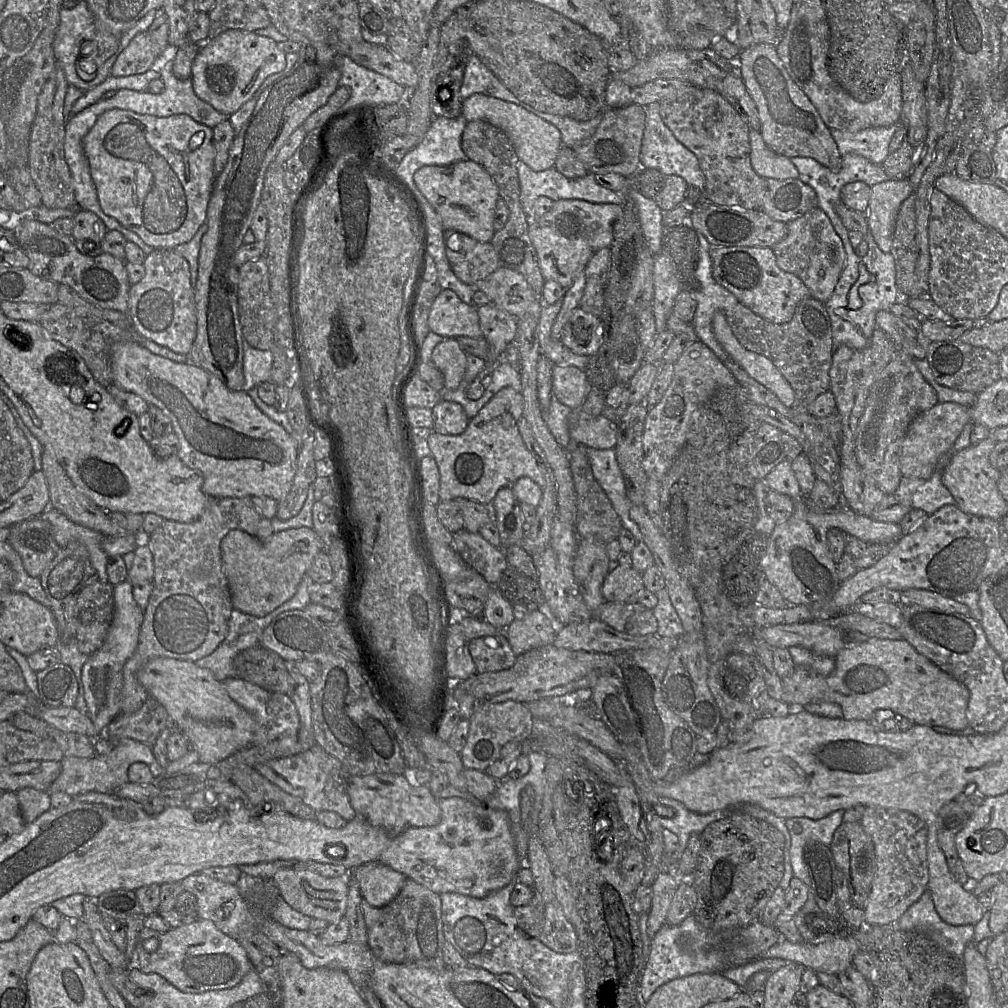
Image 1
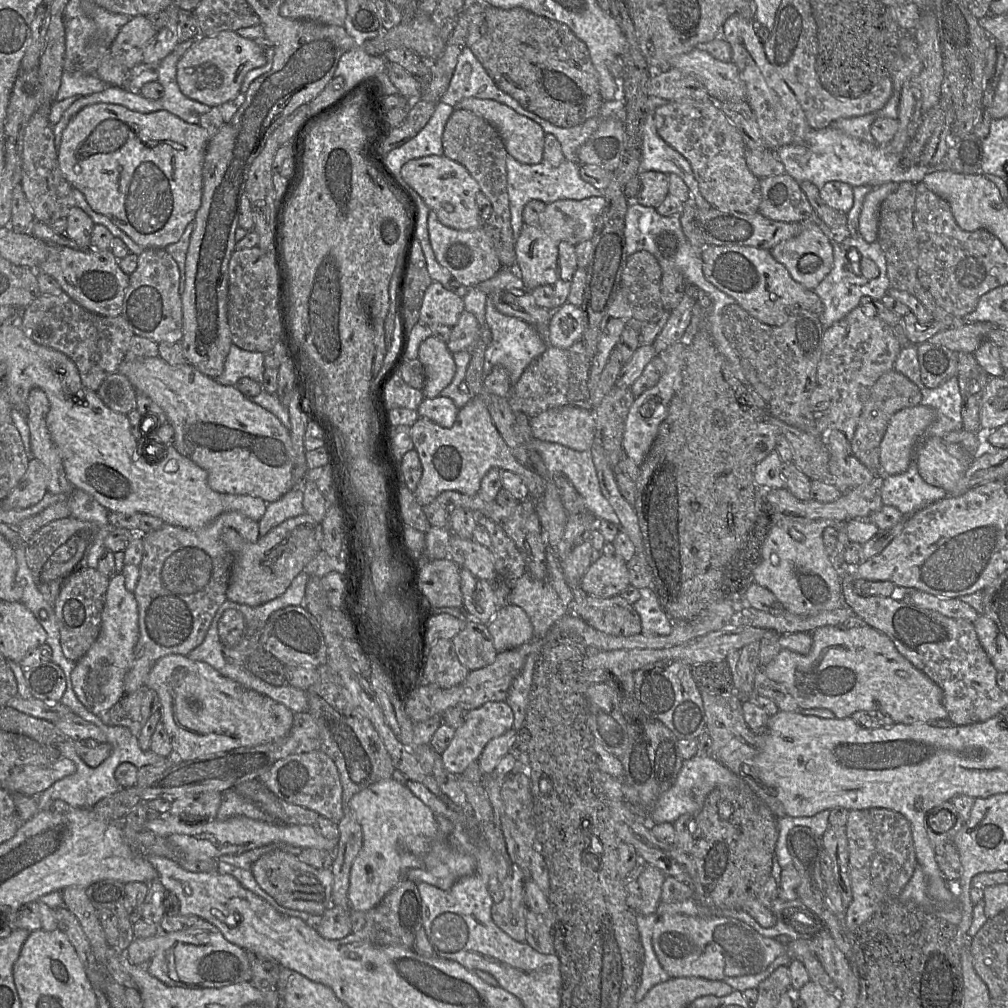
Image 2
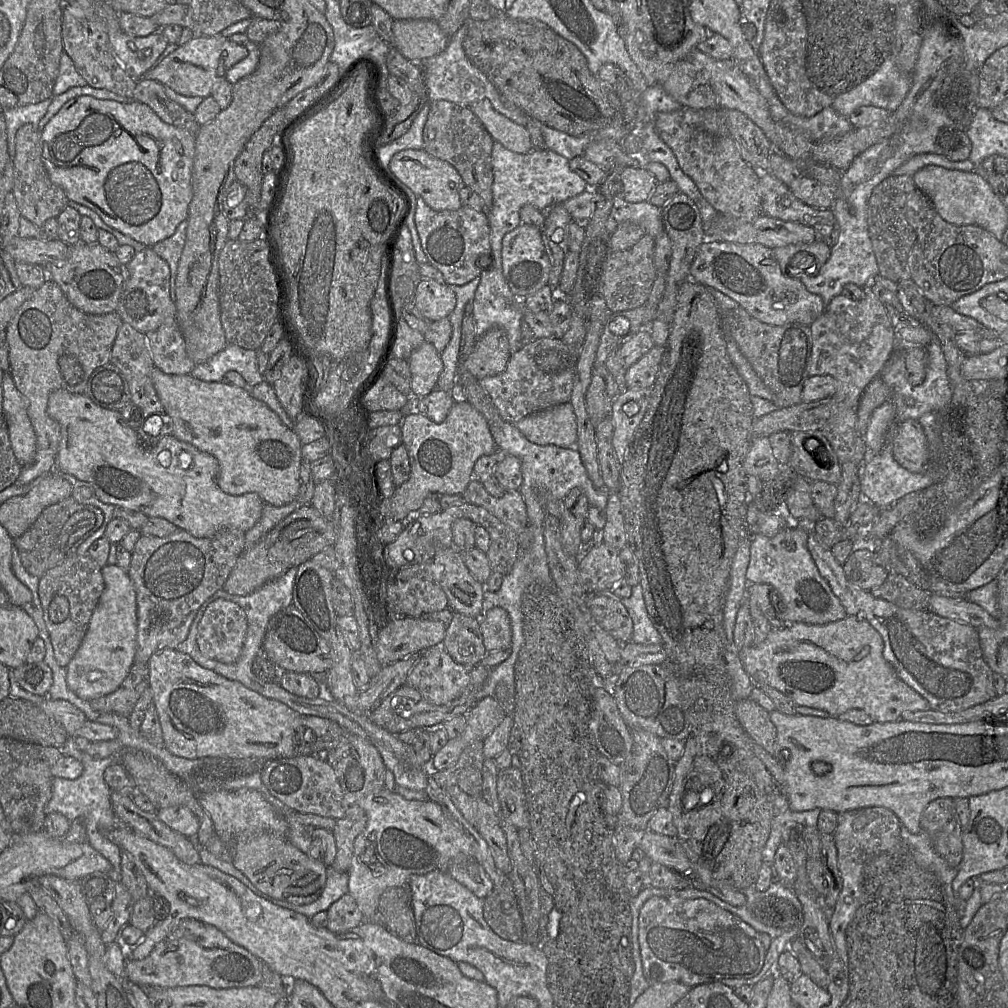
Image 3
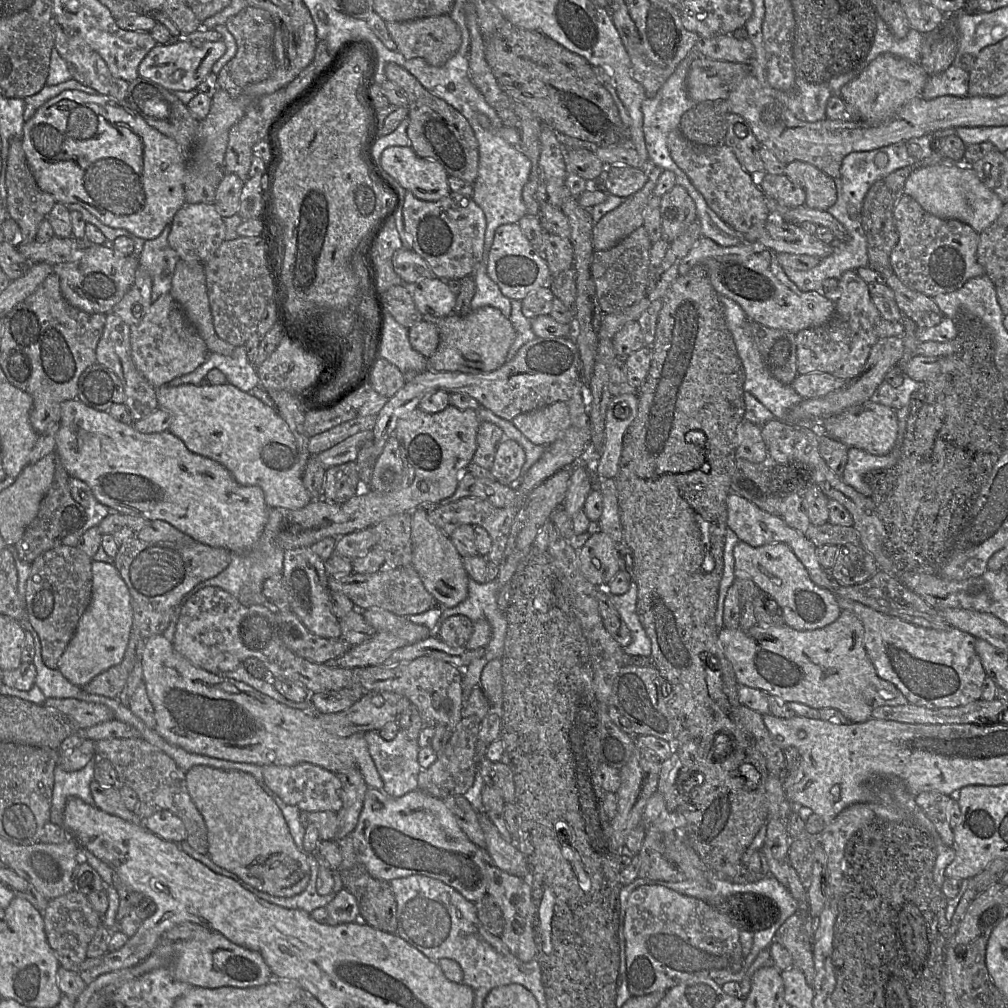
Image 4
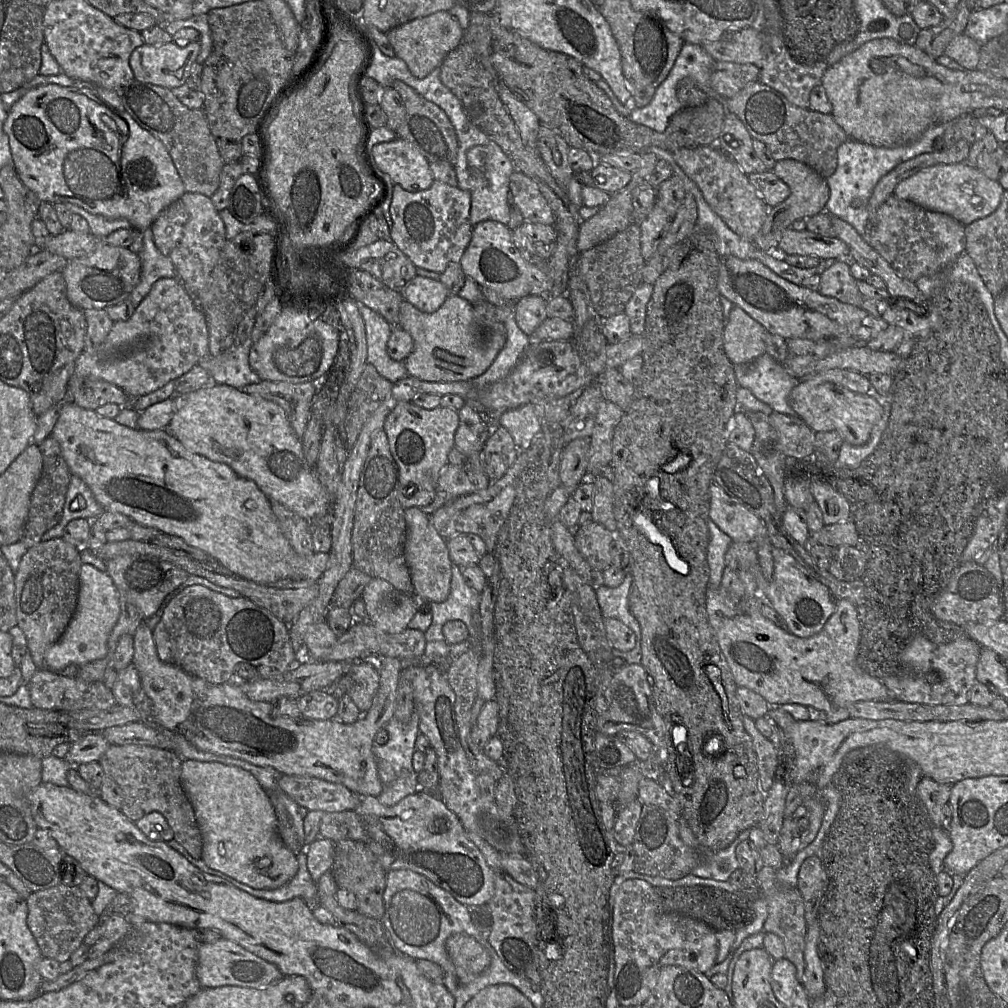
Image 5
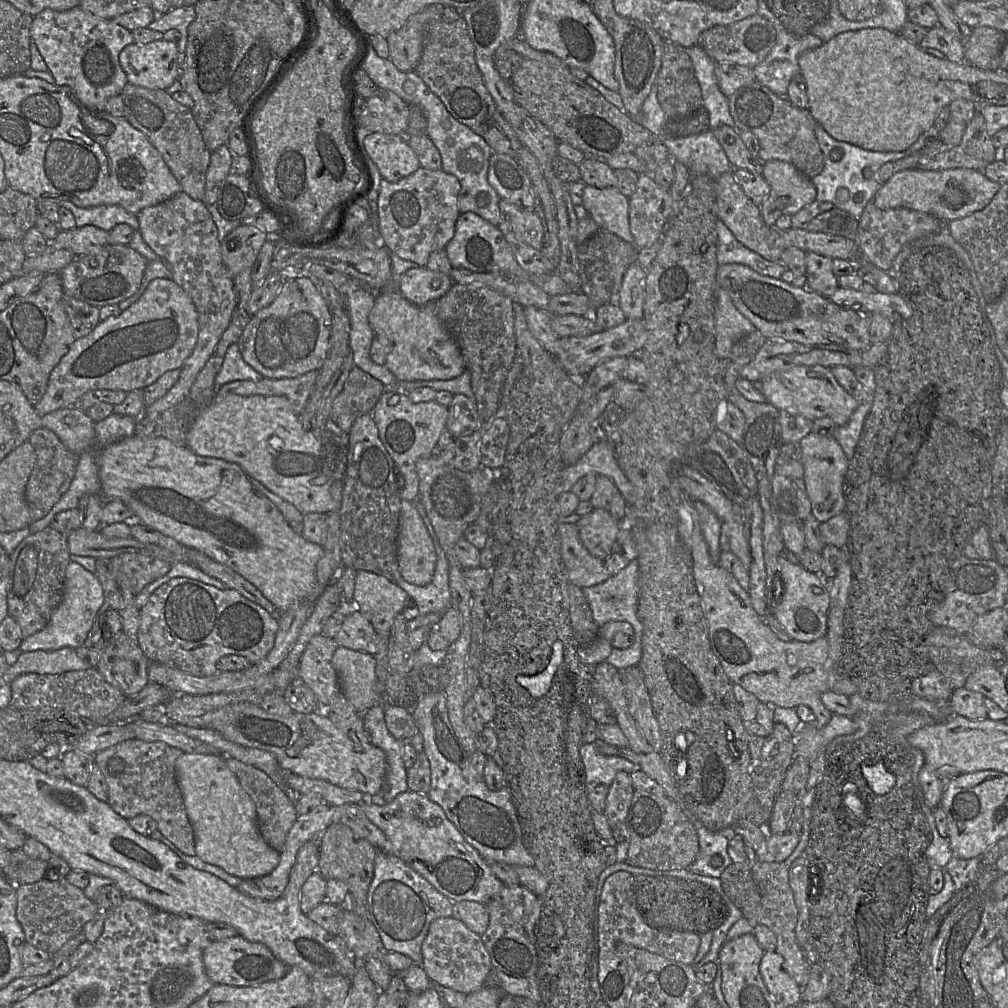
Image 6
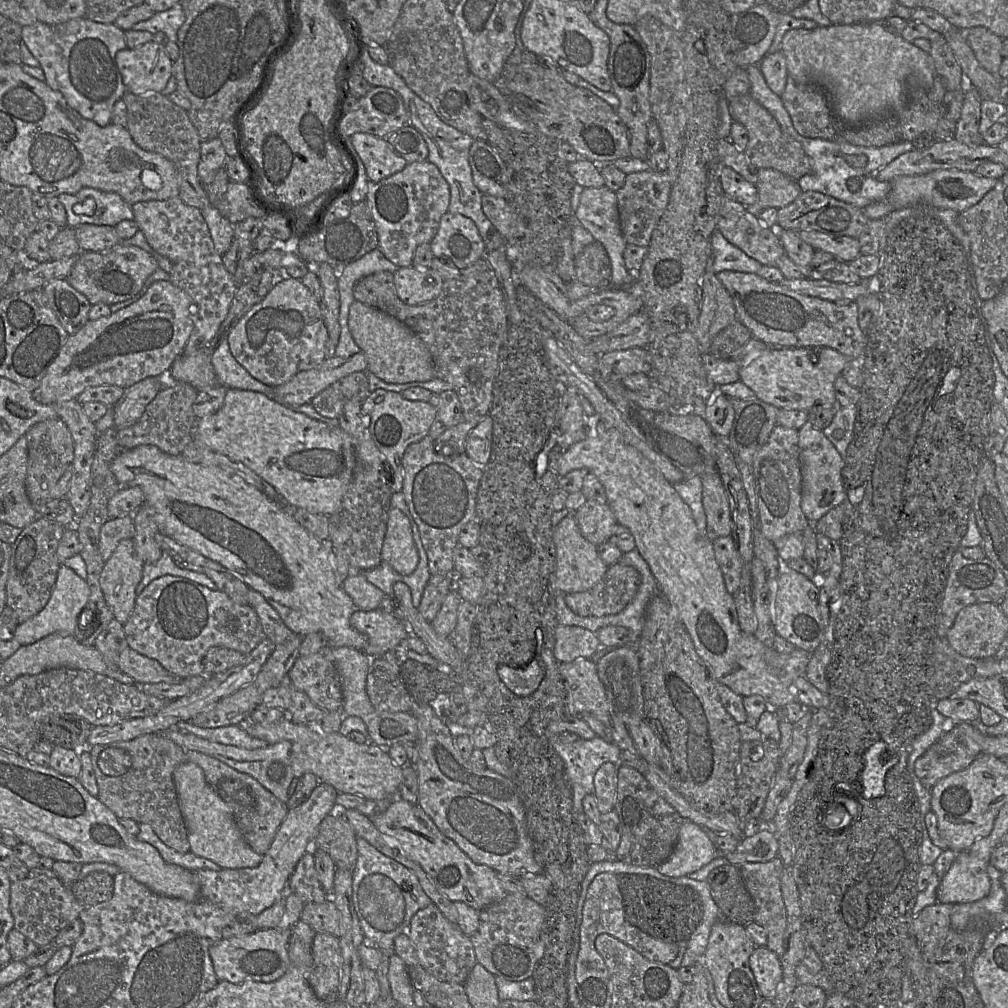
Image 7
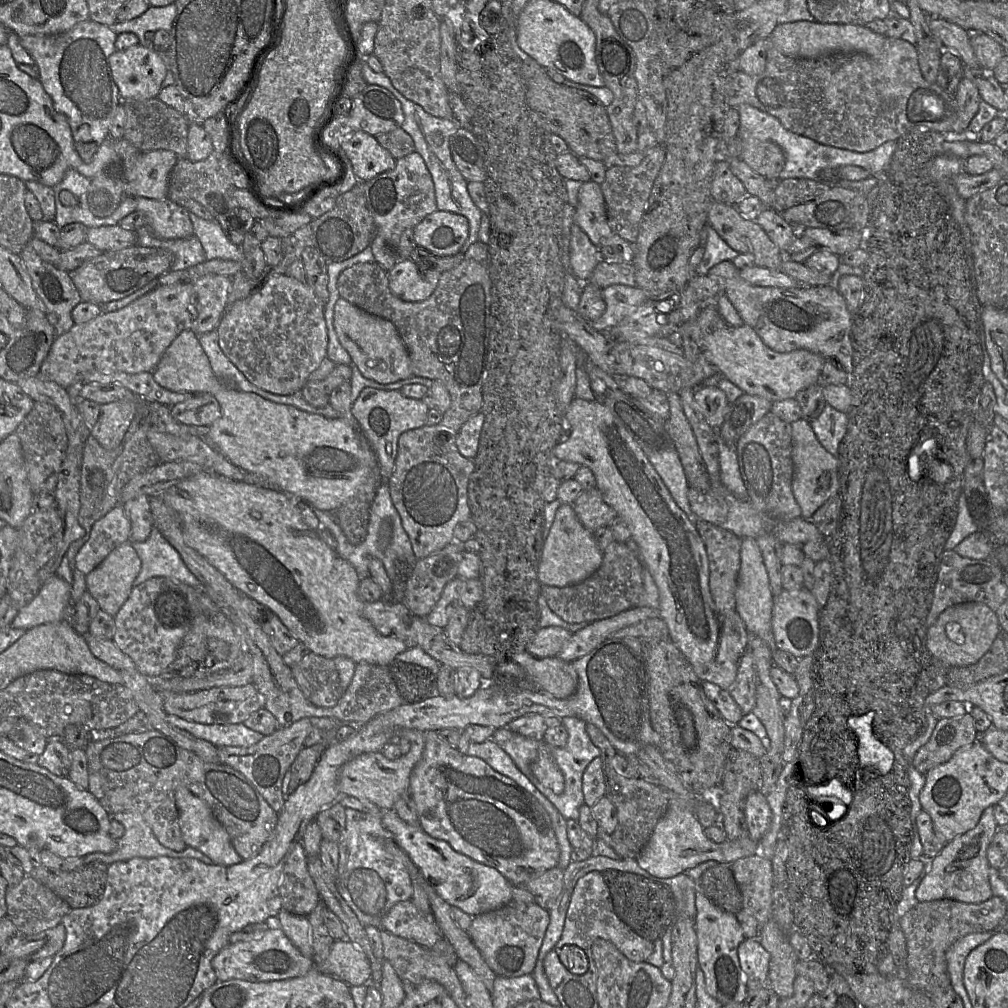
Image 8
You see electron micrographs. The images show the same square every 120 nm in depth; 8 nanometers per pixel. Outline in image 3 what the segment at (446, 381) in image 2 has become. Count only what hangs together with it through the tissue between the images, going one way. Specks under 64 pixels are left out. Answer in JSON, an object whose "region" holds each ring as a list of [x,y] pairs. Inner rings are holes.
{"region":[[[424,341],[407,360],[411,371],[412,394],[422,398],[437,388],[444,365],[441,353],[430,342]]]}

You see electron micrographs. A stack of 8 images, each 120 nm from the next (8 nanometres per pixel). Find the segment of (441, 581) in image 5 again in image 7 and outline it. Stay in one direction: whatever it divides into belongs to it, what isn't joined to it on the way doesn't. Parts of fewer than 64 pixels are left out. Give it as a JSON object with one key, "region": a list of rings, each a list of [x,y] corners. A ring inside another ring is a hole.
{"region":[[[398,508],[389,511],[381,557],[401,575],[410,575],[418,565],[419,554],[410,521]]]}

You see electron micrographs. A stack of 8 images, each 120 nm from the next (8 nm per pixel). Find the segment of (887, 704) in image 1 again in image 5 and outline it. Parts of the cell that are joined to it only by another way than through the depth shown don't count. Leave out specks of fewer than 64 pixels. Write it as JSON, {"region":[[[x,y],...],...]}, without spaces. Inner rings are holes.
{"region":[[[709,587],[706,594],[706,609],[709,623],[718,640],[720,649],[731,669],[737,686],[746,687],[761,695],[770,705],[780,706],[796,703],[824,711],[826,723],[835,724],[851,718],[849,706],[859,701],[898,701],[890,697],[884,683],[864,672],[857,664],[861,638],[860,612],[858,606],[846,599],[836,600],[836,610],[823,629],[807,638],[800,638],[788,630],[776,626],[761,613],[764,599],[758,597],[731,597],[723,587]]]}

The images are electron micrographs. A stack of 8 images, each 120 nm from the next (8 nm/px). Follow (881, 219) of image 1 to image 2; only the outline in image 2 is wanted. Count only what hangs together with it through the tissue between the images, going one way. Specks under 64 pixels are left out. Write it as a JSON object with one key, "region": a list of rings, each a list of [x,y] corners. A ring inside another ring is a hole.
{"region":[[[888,182],[866,194],[859,217],[859,230],[867,242],[877,242],[881,204],[898,186],[899,183]]]}

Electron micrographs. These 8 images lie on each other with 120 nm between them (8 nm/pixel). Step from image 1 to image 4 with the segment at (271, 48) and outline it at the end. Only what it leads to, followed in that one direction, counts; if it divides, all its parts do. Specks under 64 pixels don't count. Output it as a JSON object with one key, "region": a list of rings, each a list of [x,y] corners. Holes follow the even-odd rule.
{"region":[[[186,38],[173,39],[150,50],[139,65],[139,77],[149,79],[169,91],[187,92],[197,88],[225,52],[226,45],[223,41],[207,42],[201,47],[196,47]]]}

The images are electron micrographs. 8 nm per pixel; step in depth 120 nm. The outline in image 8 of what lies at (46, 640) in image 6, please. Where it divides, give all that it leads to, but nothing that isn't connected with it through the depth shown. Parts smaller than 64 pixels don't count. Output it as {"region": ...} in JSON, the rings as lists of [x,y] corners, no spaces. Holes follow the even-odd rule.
{"region":[[[54,574],[42,584],[37,596],[18,610],[10,626],[29,630],[42,624],[65,621],[71,604],[71,585]]]}

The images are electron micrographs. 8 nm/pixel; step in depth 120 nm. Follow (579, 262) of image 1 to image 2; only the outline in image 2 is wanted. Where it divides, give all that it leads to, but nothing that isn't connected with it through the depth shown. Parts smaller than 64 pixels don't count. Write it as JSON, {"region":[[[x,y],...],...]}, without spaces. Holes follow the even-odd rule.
{"region":[[[603,196],[582,200],[557,200],[546,205],[536,225],[524,225],[515,241],[515,270],[529,290],[541,285],[554,285],[558,279],[558,244],[562,241],[573,246],[592,239],[596,219],[606,205]]]}

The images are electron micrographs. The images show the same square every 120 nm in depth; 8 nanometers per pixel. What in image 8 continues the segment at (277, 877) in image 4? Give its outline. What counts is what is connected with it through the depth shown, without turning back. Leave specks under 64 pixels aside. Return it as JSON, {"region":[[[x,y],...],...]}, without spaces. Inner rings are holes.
{"region":[[[181,785],[175,789],[174,796],[179,815],[181,835],[187,846],[202,852],[216,865],[232,866],[243,861],[235,851],[227,831],[215,819],[210,808],[202,799]]]}

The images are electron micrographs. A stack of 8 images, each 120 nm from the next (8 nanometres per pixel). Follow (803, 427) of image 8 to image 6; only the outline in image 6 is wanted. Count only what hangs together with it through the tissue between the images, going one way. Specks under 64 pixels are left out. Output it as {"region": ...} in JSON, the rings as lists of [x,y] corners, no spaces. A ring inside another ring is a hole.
{"region":[[[810,432],[800,441],[804,481],[811,513],[822,523],[846,510],[844,479],[849,465],[842,447],[833,436]]]}

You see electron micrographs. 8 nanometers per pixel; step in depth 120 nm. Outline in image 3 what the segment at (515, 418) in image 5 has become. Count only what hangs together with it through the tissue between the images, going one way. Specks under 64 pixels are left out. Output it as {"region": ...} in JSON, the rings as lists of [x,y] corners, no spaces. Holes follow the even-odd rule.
{"region":[[[570,403],[531,414],[515,425],[529,441],[535,444],[576,448],[577,421]]]}

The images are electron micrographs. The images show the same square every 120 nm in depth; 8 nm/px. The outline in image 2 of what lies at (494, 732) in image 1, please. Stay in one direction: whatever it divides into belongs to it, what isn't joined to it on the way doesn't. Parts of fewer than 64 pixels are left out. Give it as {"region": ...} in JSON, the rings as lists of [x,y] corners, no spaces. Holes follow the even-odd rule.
{"region":[[[505,701],[487,702],[477,709],[470,710],[466,721],[455,731],[451,743],[440,755],[445,769],[456,776],[460,776],[472,762],[478,761],[483,749],[490,740],[503,735],[506,731],[513,728],[513,722],[514,714],[512,708]]]}

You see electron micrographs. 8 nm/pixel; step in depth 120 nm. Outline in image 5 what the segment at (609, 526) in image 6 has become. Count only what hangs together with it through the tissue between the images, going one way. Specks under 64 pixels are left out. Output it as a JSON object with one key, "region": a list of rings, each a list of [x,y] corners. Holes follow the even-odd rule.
{"region":[[[588,521],[574,530],[578,551],[599,575],[613,565],[612,548],[616,532],[611,532],[602,524]]]}

